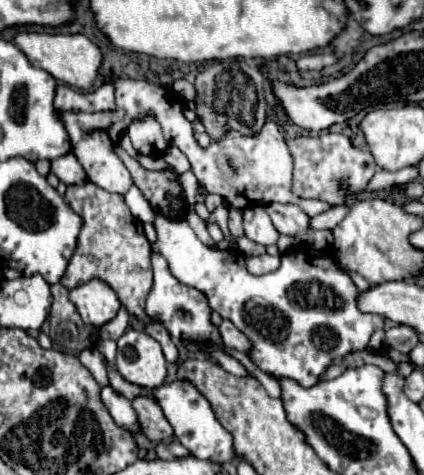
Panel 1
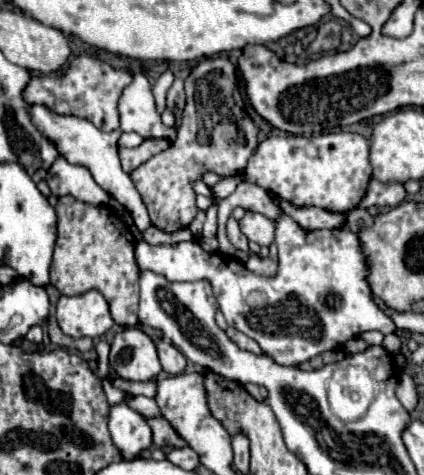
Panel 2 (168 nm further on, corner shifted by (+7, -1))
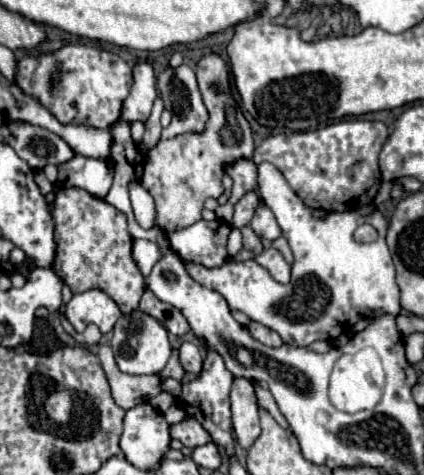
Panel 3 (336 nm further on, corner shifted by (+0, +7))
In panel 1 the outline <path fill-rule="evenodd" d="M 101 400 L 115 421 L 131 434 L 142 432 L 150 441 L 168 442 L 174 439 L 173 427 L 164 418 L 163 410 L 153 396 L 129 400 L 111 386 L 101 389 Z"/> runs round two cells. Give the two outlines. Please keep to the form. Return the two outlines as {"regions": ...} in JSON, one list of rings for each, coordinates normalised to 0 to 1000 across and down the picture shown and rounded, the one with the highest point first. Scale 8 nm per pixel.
{"regions":[[[[248,813],[238,819],[238,842],[257,863],[271,893],[307,907],[309,914],[333,909],[333,897],[321,865],[314,861],[311,842],[290,838],[290,832],[267,821],[262,813]]],[[[333,834],[311,842],[314,861],[325,876],[333,909],[354,928],[396,931],[410,924],[408,899],[387,880],[384,863],[361,834]]]]}

